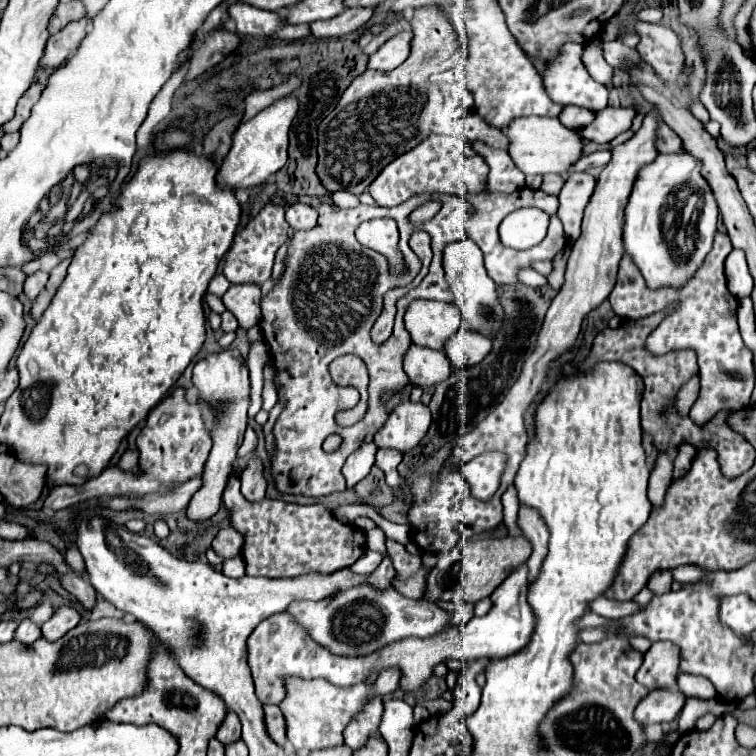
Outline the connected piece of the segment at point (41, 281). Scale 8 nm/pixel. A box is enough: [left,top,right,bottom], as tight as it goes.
[24,272,48,300]

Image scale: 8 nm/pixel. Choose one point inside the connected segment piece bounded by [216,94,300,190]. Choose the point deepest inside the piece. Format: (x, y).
(260, 149)

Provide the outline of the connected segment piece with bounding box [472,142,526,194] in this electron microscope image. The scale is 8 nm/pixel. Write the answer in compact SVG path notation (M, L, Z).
M472 142L472 148L486 160L490 166L490 176L488 176L488 192L504 192L510 194L518 188L524 188L524 174L518 172L516 164L510 160L506 150L490 148L480 142Z

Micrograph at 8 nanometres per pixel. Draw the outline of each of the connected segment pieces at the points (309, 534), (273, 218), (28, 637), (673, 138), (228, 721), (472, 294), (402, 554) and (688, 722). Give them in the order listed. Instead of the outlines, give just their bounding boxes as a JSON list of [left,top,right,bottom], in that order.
[[222,478,366,578],[224,204,288,284],[14,618,42,646],[656,124,682,154],[216,712,240,744],[444,238,504,338],[386,538,426,600],[680,698,730,732]]

